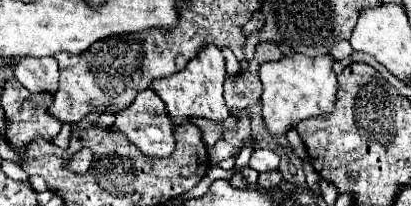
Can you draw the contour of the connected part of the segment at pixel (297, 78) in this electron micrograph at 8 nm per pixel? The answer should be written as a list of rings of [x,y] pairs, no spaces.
[[[303,53],[285,55],[279,61],[267,61],[259,67],[261,83],[263,83],[263,121],[271,135],[283,135],[291,125],[307,117],[327,115],[333,109],[335,93],[337,93],[337,77],[333,73],[335,59],[331,55],[323,57],[307,57]]]

